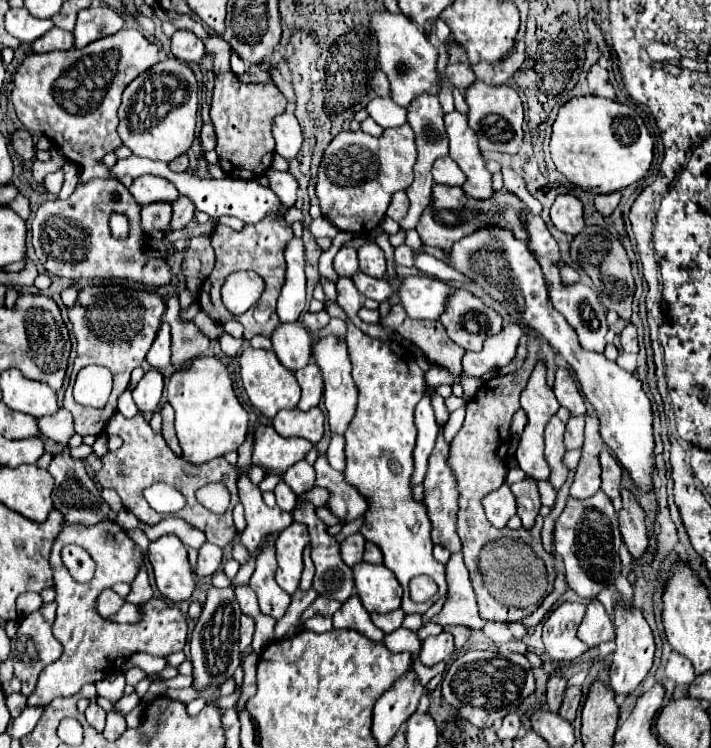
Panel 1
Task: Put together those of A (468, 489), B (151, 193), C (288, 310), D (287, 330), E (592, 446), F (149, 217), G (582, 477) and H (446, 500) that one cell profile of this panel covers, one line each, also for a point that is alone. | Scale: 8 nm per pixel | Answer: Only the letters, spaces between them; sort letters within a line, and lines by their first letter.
A
B
C
D
E G
F
H

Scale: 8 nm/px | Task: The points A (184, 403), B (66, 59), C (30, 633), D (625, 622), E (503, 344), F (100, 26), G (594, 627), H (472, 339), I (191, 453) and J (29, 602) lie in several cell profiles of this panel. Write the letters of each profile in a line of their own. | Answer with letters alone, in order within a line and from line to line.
A I
B
C
D
E
F
G
H
J

